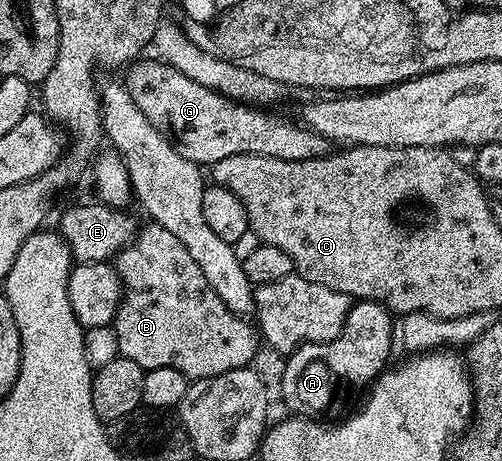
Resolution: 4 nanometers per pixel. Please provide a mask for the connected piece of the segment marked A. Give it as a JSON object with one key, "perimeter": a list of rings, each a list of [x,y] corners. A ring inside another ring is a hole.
{"perimeter":[[[357,301],[350,306],[339,337],[330,343],[304,343],[284,360],[281,399],[301,417],[321,417],[337,399],[337,387],[350,383],[364,388],[386,370],[389,349],[395,345],[395,319],[382,303]]]}

